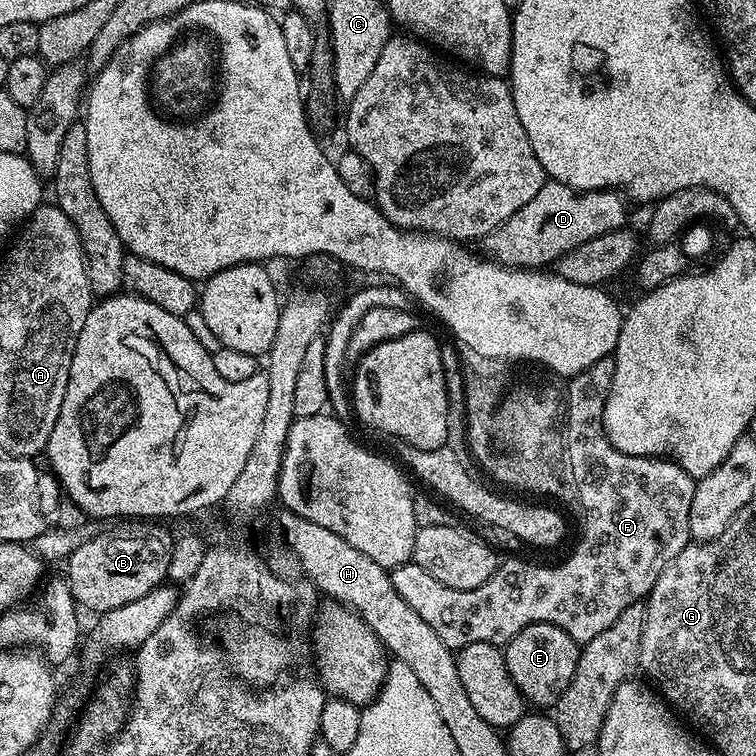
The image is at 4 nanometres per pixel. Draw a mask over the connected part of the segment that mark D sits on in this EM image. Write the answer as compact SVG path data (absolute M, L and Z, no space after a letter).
M545 179L542 190L538 190L522 210L510 214L502 226L483 236L483 255L508 268L540 270L555 265L556 260L574 250L574 246L582 246L582 242L590 242L590 238L598 238L598 234L625 227L629 223L627 206L625 197L616 190L579 192L557 180Z

